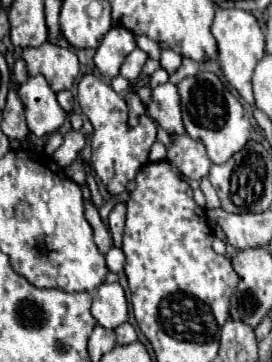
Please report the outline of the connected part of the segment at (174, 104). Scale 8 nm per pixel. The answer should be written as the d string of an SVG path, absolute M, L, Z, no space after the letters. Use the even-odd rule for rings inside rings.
M170 81L152 89L148 115L170 135L186 135L184 125L182 125L180 95L178 95L176 85L172 85Z

